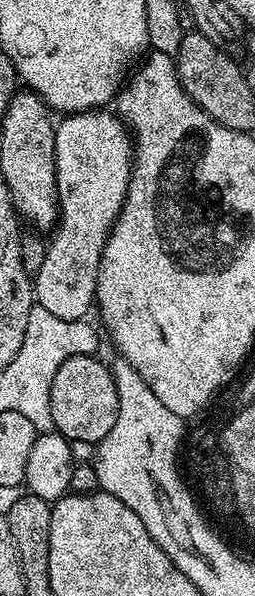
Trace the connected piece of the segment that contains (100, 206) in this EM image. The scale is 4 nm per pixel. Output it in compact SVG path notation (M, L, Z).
M96 109L93 111L80 111L64 116L55 128L54 137L54 157L57 165L57 183L59 197L59 222L56 224L54 231L47 243L47 251L44 264L41 269L33 277L33 290L35 292L36 304L48 310L49 313L55 314L58 318L64 318L65 321L79 320L88 316L87 311L94 306L96 279L99 272L100 259L104 253L104 246L107 244L108 234L111 232L111 227L115 223L121 208L124 205L124 199L127 196L128 181L131 179L131 164L133 162L134 144L130 132L126 128L126 124L116 114L109 114L108 110Z

